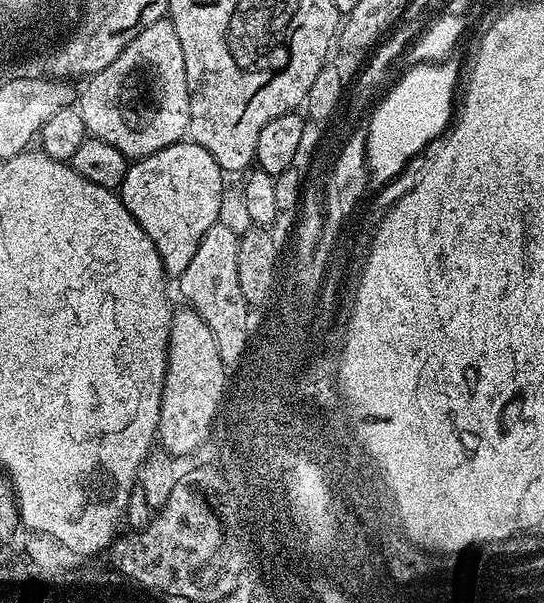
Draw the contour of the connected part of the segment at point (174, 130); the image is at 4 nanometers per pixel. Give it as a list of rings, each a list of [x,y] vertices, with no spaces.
[[[170,17],[157,20],[157,24],[149,24],[141,36],[137,36],[101,72],[92,74],[86,79],[87,86],[77,98],[77,109],[81,112],[81,120],[85,120],[88,135],[105,140],[105,144],[113,144],[128,158],[138,160],[153,156],[153,152],[161,152],[161,148],[169,148],[174,142],[184,141],[191,128],[191,93],[185,76],[185,52],[181,52],[181,40],[177,40],[177,28],[173,28]]]

